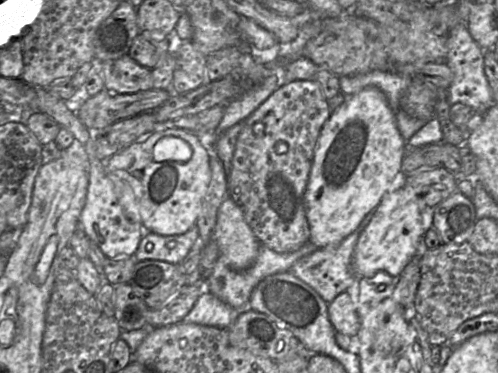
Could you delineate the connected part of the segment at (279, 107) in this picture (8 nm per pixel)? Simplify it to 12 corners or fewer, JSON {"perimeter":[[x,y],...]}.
{"perimeter":[[315,79],[243,120],[228,197],[260,244],[309,242],[305,192],[331,113]]}

